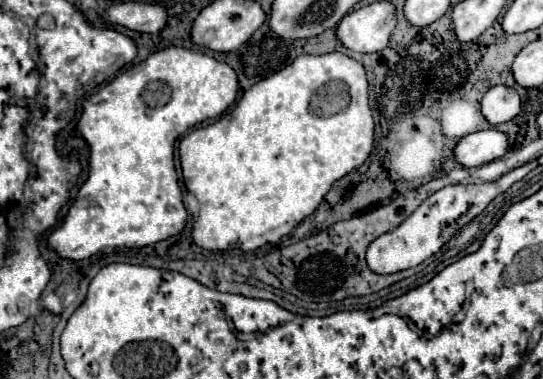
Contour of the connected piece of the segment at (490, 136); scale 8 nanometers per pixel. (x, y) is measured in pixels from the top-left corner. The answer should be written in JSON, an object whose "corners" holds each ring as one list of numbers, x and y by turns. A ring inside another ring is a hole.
{"corners":[[488,129,462,137,454,147,454,159,464,167,480,167,502,157,508,151,508,137,502,131]]}

